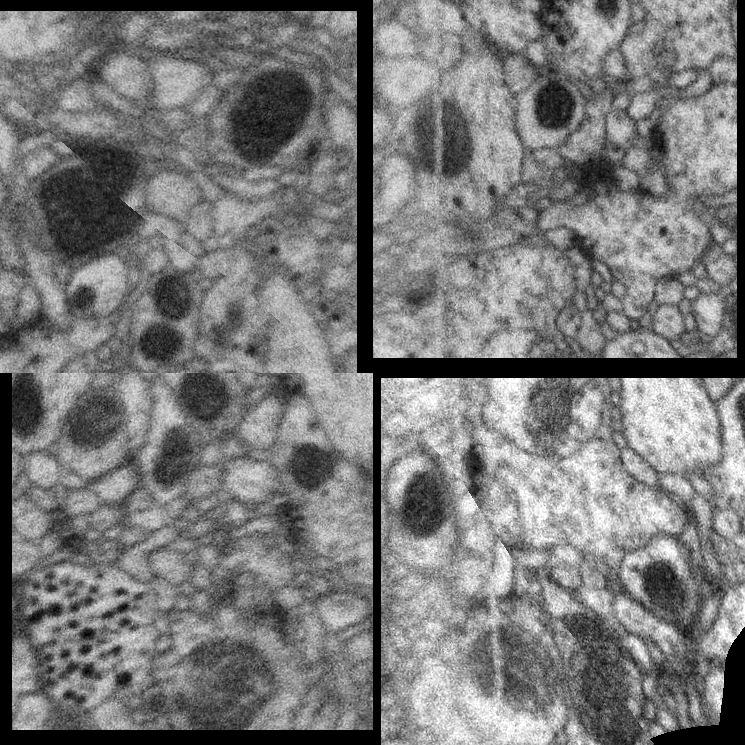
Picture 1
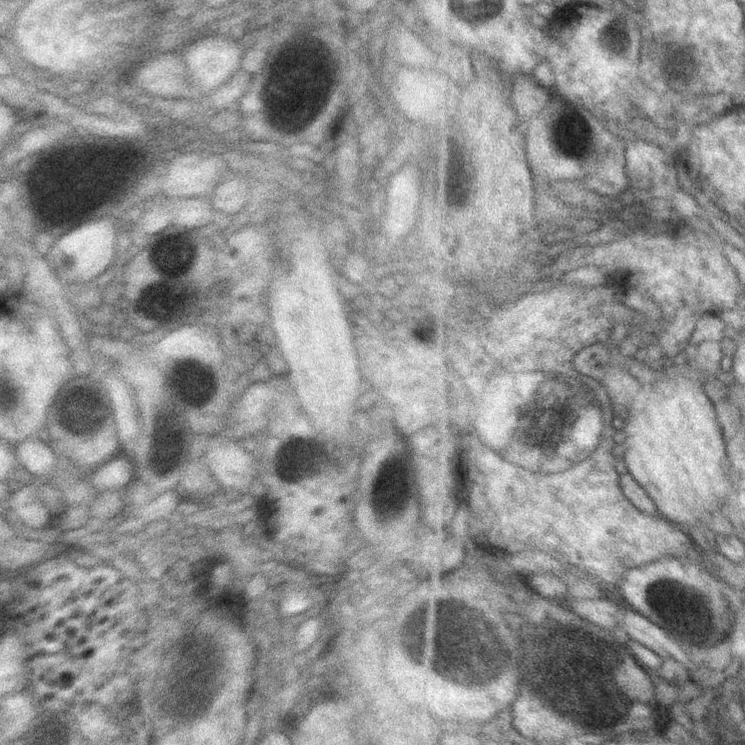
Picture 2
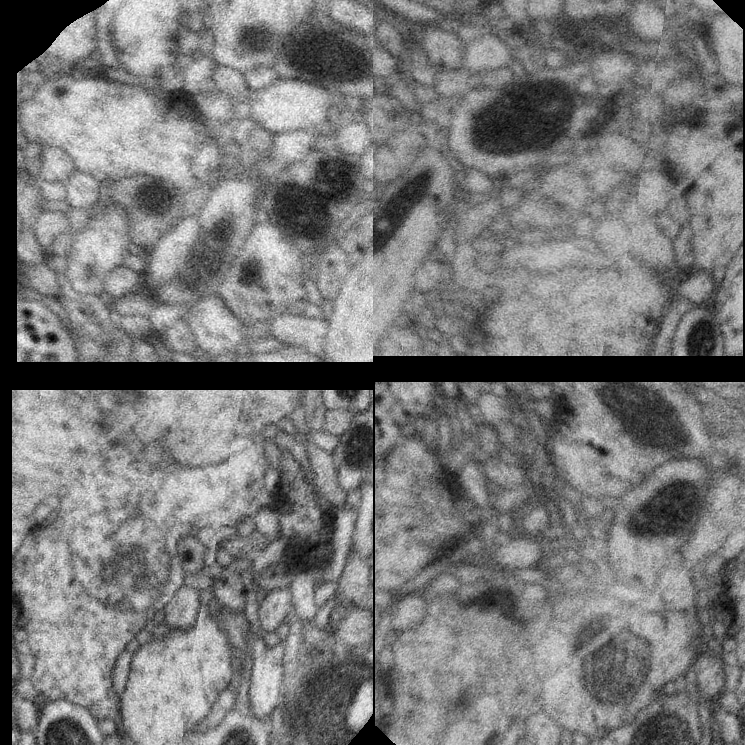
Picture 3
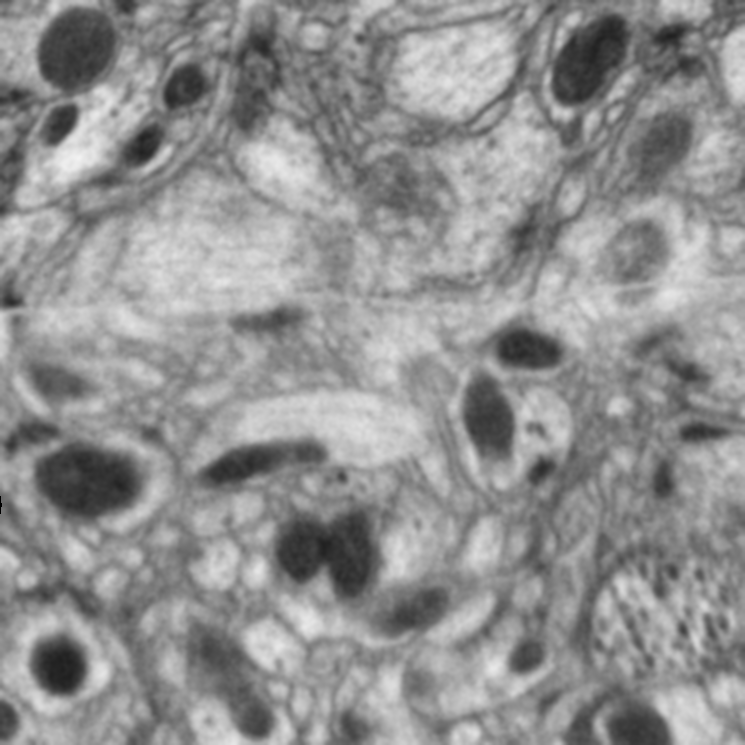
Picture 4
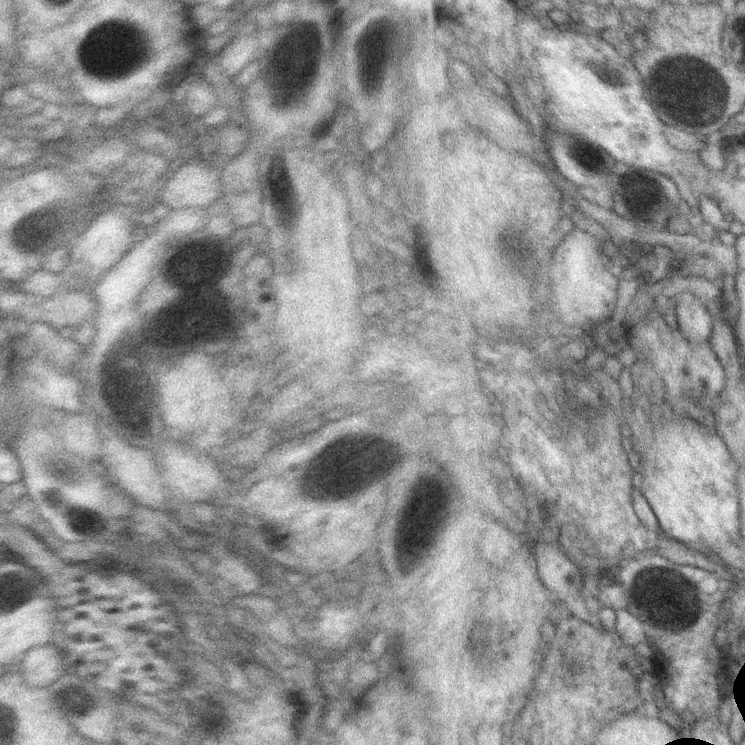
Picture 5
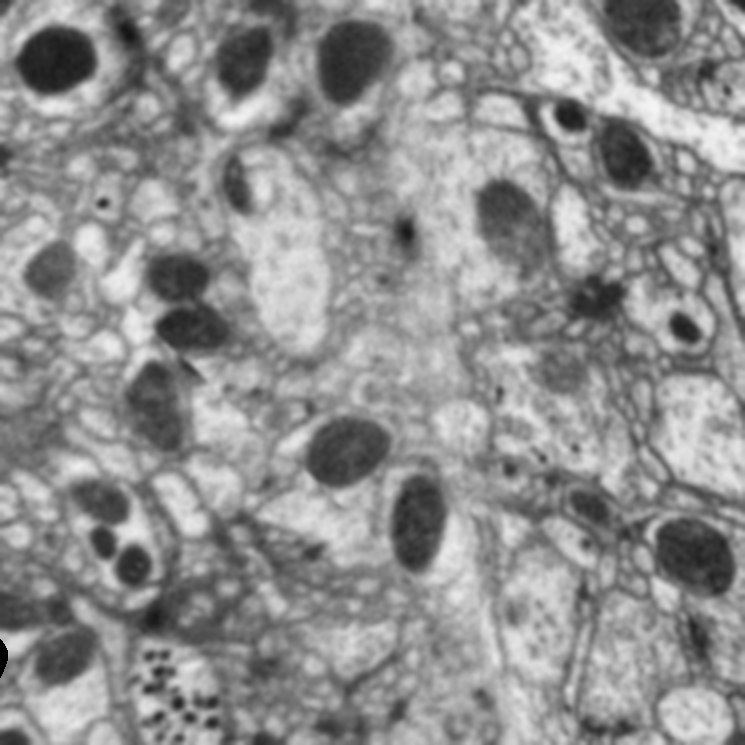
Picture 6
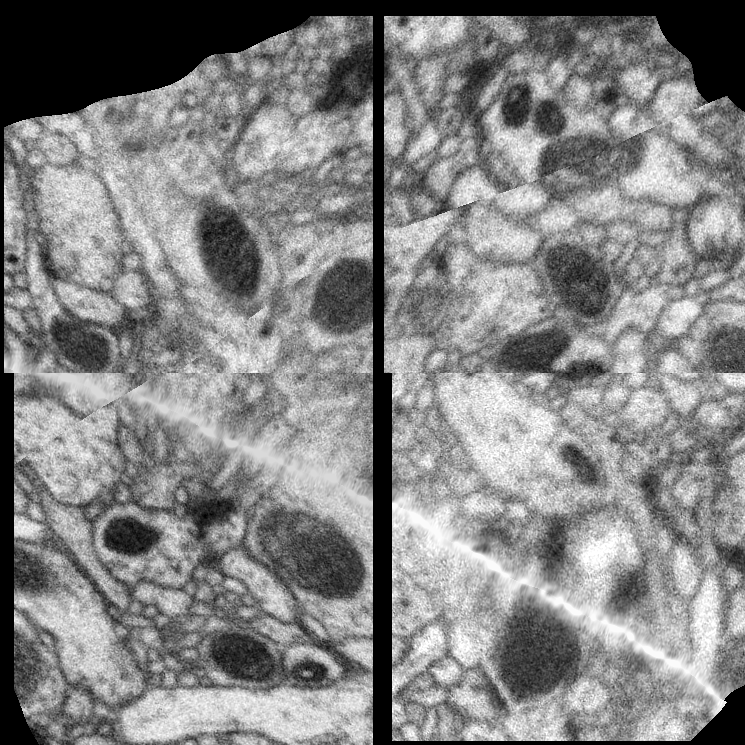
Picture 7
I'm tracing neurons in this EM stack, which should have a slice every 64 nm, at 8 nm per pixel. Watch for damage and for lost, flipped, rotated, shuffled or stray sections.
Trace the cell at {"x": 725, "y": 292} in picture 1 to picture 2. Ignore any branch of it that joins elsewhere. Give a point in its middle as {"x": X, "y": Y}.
{"x": 744, "y": 367}

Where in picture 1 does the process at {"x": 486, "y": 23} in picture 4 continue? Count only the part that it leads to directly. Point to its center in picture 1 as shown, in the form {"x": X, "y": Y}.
{"x": 670, "y": 419}

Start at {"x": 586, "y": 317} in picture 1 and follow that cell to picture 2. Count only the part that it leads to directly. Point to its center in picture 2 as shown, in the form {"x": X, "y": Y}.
{"x": 624, "y": 388}

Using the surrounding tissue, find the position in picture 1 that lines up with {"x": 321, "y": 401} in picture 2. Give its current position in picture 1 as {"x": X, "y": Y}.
{"x": 339, "y": 410}

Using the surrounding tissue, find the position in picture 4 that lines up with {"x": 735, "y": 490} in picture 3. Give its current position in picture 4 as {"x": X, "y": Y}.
{"x": 462, "y": 330}

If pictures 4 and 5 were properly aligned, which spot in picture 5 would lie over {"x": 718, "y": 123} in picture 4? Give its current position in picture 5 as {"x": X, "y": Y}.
{"x": 579, "y": 720}

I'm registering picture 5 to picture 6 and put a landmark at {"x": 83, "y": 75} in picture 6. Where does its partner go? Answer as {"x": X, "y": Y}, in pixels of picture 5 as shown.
{"x": 143, "y": 66}

